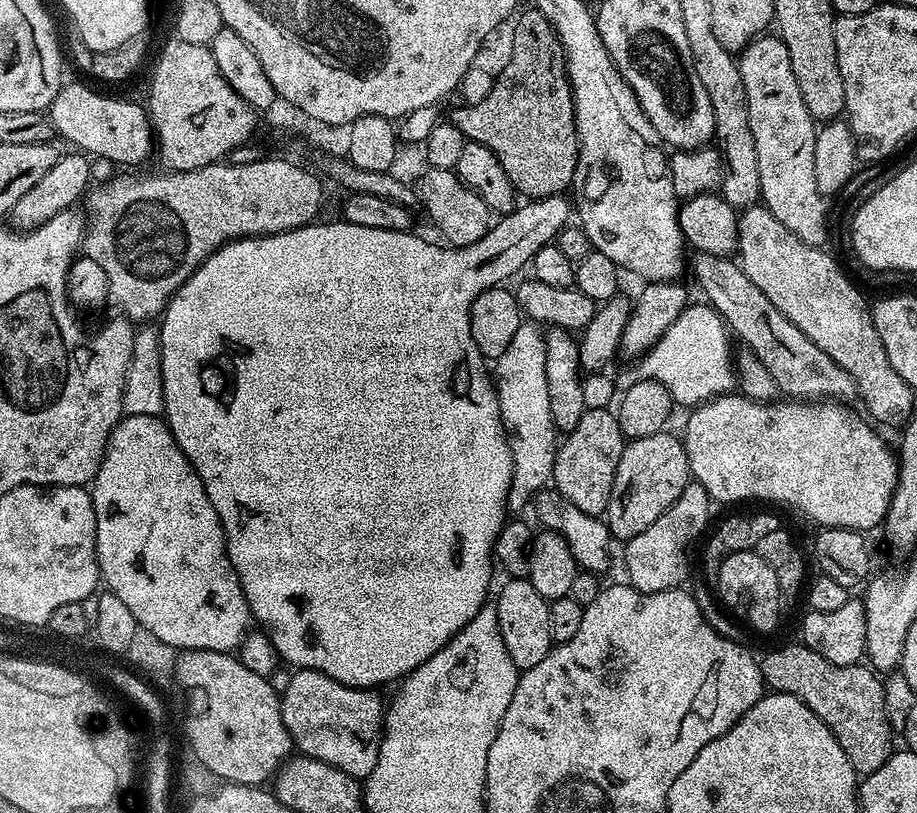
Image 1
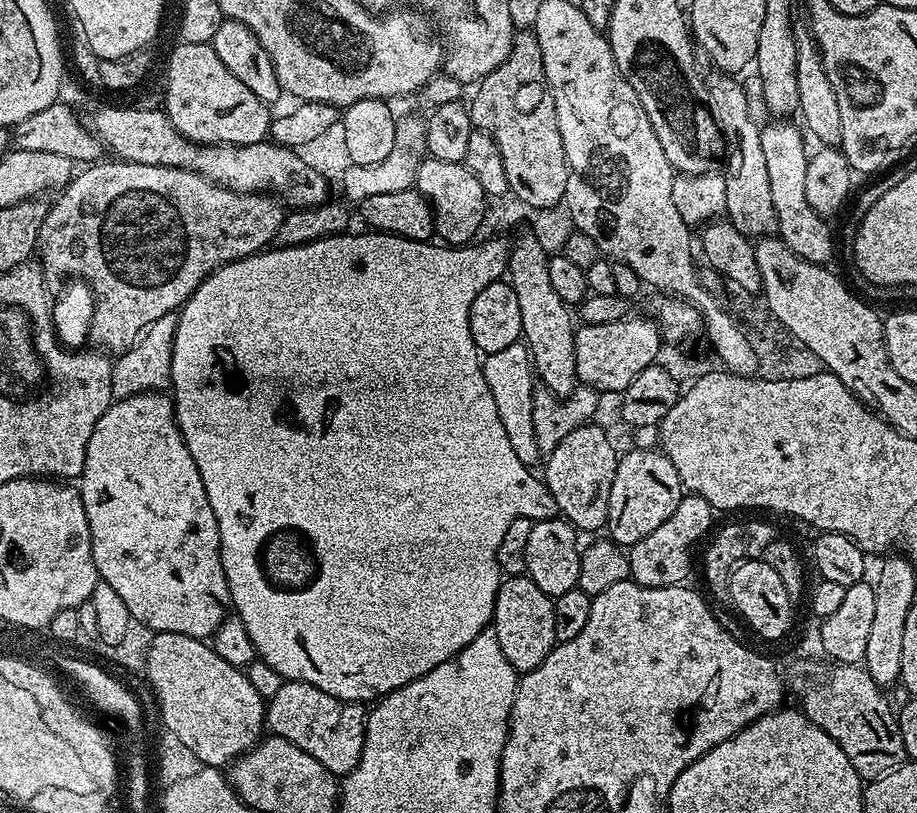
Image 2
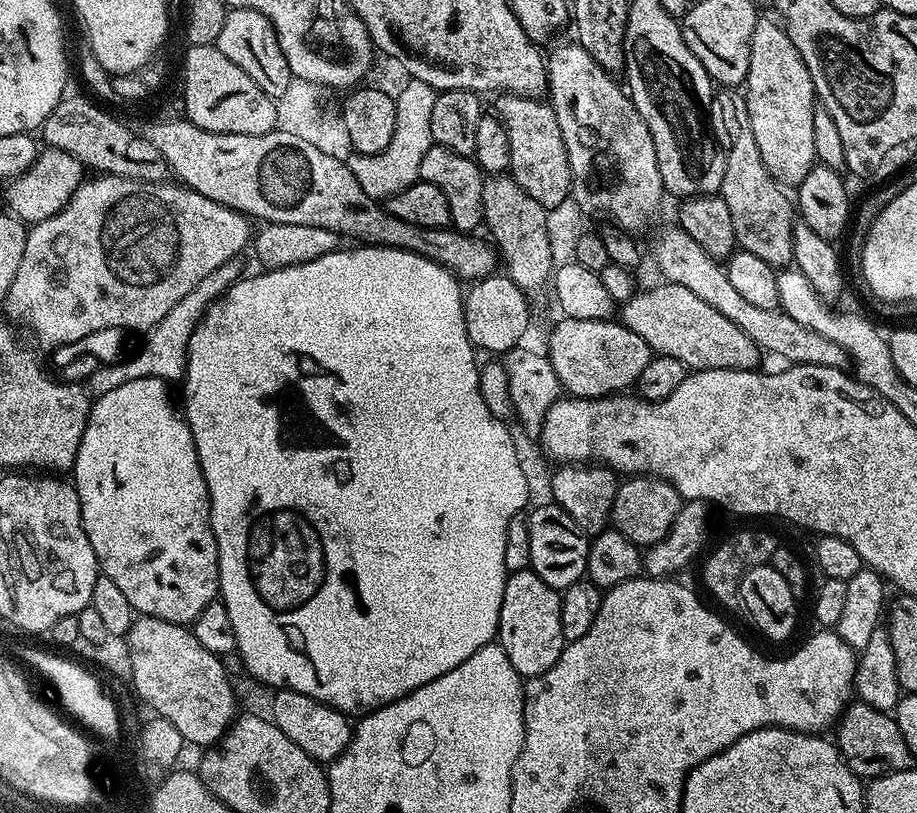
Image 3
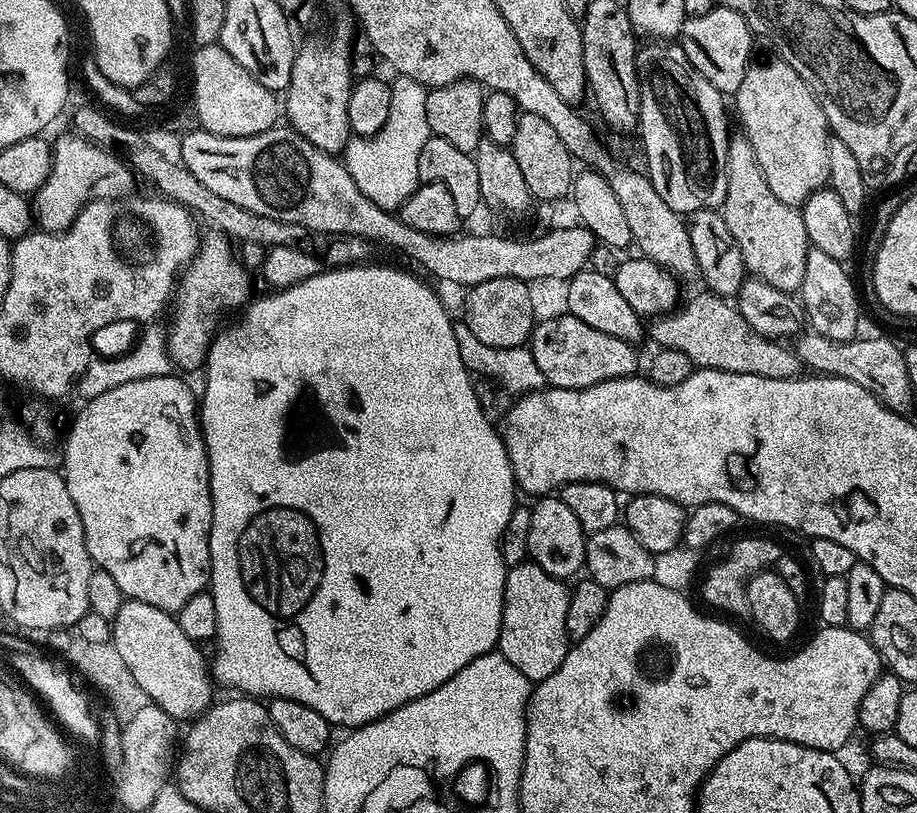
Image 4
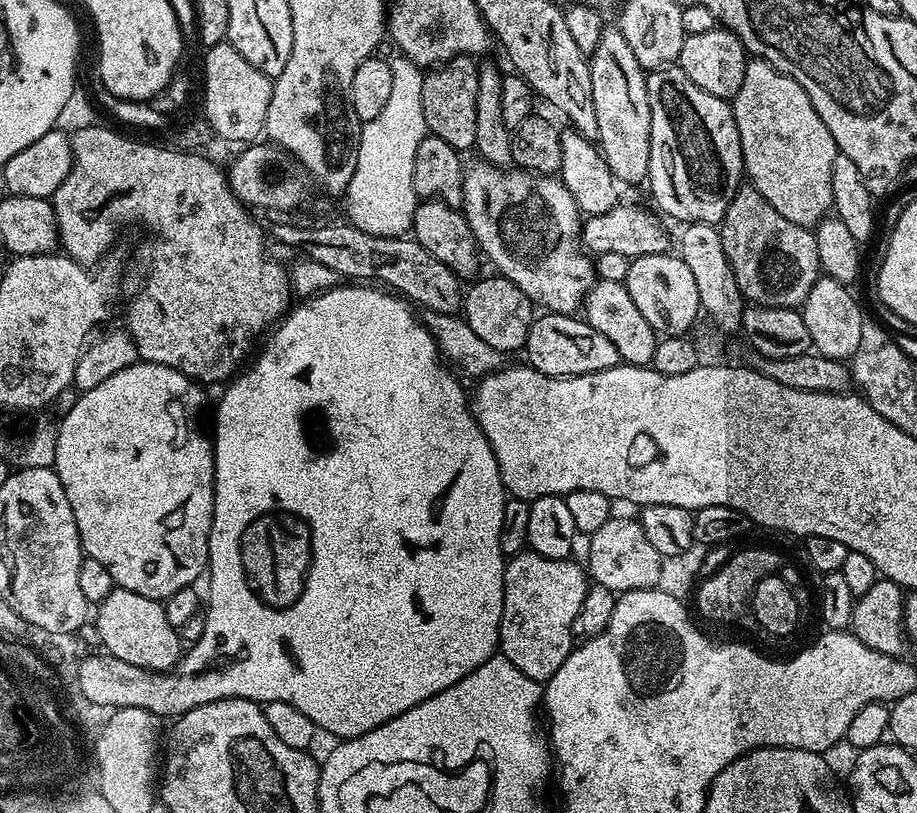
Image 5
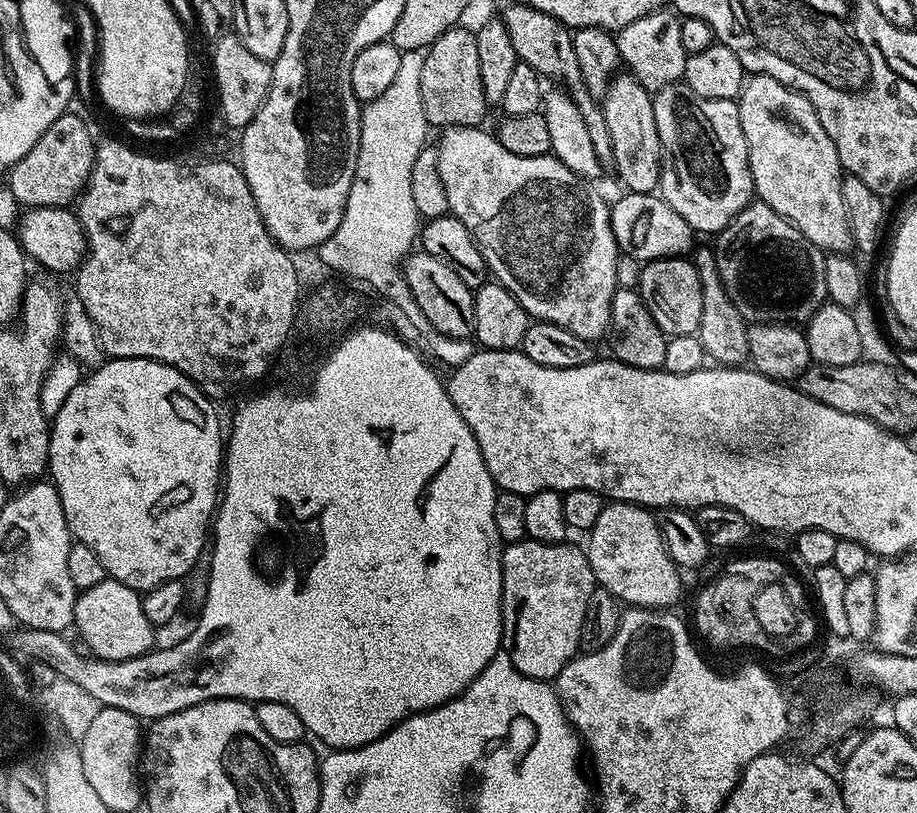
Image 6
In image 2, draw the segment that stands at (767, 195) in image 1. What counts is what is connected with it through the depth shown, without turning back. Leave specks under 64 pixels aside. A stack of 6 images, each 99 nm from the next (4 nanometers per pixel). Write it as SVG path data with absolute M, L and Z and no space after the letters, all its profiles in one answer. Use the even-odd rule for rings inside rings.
M776 118L773 124L764 124L760 129L762 134L762 151L766 157L766 171L770 177L770 194L774 197L776 210L776 229L779 239L798 258L815 264L831 265L832 251L836 244L832 241L832 232L828 229L829 221L820 216L814 206L806 198L806 166L810 148L804 145L805 133L788 124L787 119Z

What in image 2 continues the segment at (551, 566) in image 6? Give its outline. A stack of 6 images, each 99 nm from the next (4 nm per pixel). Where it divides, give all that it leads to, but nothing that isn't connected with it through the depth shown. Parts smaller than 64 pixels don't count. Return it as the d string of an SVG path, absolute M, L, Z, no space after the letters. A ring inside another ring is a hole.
M527 574L501 579L492 611L492 624L498 634L502 654L506 654L510 666L514 666L517 673L523 674L537 668L557 645L552 602L553 597L538 590Z

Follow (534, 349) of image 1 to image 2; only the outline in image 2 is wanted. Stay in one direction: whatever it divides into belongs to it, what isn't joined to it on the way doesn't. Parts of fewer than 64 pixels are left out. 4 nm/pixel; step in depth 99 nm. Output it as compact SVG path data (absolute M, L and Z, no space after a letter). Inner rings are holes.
M517 342L506 346L506 350L489 352L483 357L482 363L486 386L490 386L490 394L494 394L494 407L498 409L498 418L506 430L506 438L510 438L510 447L524 464L535 465L535 460L539 461L542 455L534 432L534 369L532 358L528 355L528 345Z

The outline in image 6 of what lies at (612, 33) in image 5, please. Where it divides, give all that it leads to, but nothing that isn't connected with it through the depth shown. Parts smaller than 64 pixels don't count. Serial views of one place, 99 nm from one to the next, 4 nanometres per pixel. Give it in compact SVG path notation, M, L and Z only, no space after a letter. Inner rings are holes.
M624 70L613 76L602 98L606 126L610 129L610 146L614 150L614 171L629 192L655 193L660 187L662 149L658 122L654 122L652 97L653 93L642 87L631 72Z

